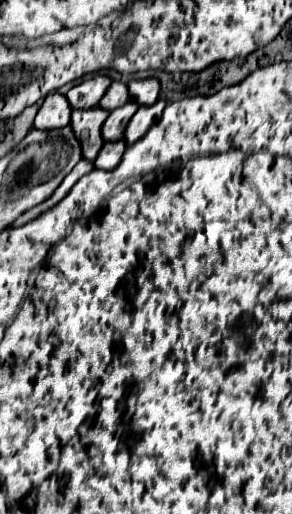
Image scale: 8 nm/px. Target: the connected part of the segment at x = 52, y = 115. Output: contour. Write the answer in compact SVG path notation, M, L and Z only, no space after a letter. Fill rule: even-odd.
M51 93L45 97L43 105L39 107L39 113L35 117L37 129L59 129L65 127L71 121L71 107L65 95Z

